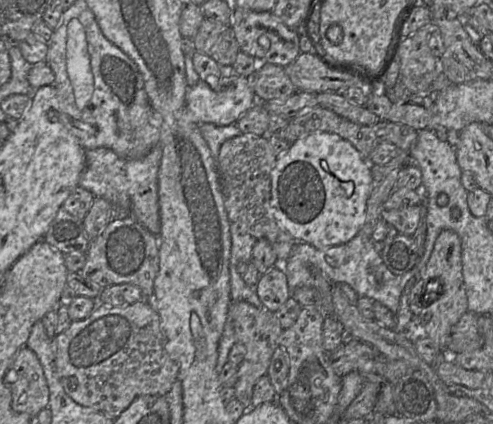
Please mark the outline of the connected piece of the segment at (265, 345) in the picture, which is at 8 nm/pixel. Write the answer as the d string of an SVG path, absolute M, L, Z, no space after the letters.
M232 301L228 311L232 318L236 341L246 348L243 360L238 365L235 381L235 397L244 407L251 404L253 387L256 381L264 374L270 364L271 357L279 345L279 337L283 332L275 312L264 308L257 308L246 301Z

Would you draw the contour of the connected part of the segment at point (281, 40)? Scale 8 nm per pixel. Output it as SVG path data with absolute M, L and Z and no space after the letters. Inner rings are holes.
M234 7L230 27L233 30L240 51L252 56L258 62L267 62L285 67L301 53L296 31L287 27L272 12L258 12Z

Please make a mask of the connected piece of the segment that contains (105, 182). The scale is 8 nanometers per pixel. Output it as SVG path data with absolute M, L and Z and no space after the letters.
M158 144L145 156L137 159L124 159L113 150L99 147L85 150L85 168L79 180L80 187L94 196L104 198L111 205L129 208L131 216L149 232L158 236L161 230L158 202L158 171L162 157L162 148Z

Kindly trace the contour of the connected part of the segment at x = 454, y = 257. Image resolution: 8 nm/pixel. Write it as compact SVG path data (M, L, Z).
M442 230L438 235L431 256L424 269L420 271L420 279L424 281L424 290L426 284L433 280L437 279L442 285L442 292L439 294L439 297L430 302L425 303L427 306L424 307L423 311L419 315L420 318L420 331L421 333L427 335L440 349L446 349L446 337L450 328L455 325L459 319L465 314L468 309L468 301L466 296L466 288L463 280L462 273L462 258L461 258L461 241L459 236L452 230Z

